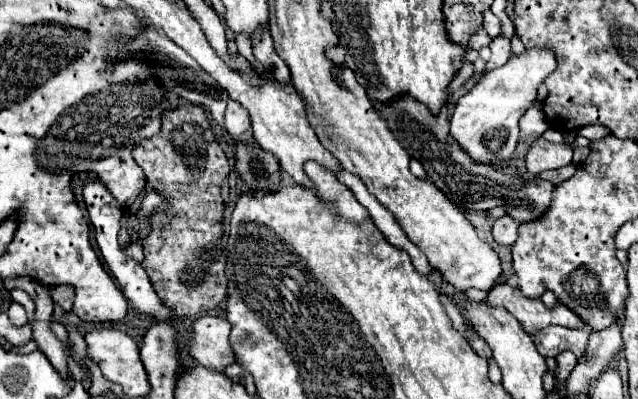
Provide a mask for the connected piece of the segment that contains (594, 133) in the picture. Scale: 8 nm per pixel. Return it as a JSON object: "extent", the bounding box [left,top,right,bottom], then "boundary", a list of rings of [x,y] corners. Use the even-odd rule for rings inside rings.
{"extent":[579,124,609,140],"boundary":[[[591,124],[591,126],[583,126],[579,130],[579,134],[589,138],[589,140],[599,140],[599,138],[605,138],[609,134],[609,128],[603,124]]]}

